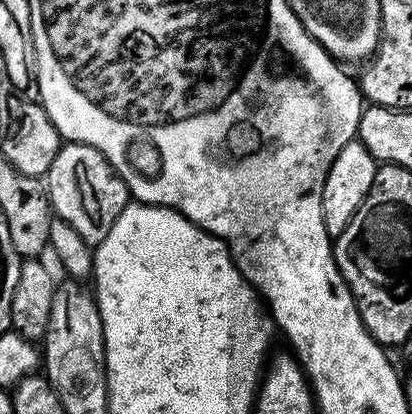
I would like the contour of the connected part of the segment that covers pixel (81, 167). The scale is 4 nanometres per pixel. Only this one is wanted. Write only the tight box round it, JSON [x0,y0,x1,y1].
[47,142,131,244]

